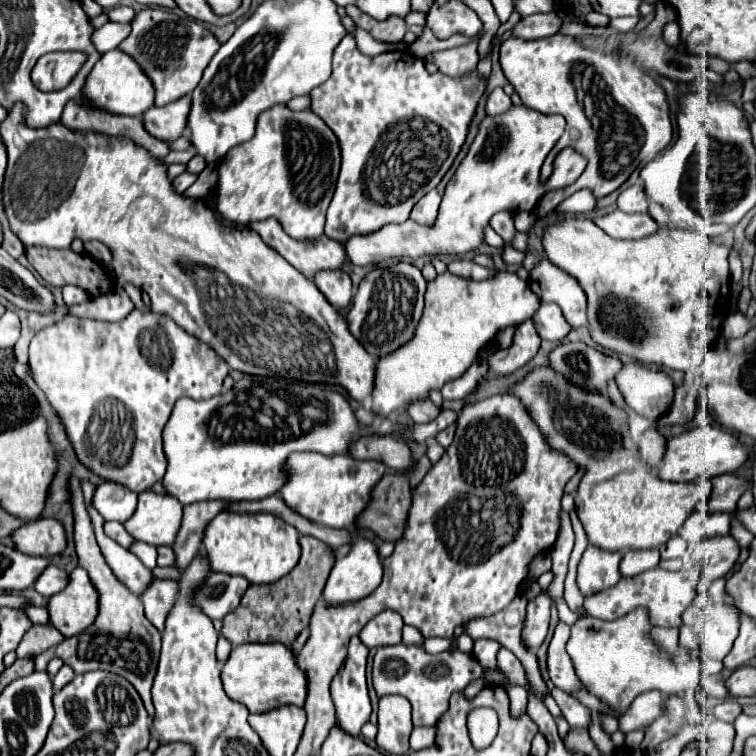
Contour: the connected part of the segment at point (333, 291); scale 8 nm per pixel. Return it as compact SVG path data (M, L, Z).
M335 269L335 271L319 271L315 275L315 285L319 291L325 295L325 299L337 309L345 309L353 297L353 287L351 279L345 271Z

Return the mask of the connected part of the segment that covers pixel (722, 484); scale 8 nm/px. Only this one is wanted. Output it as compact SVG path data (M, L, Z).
M733 473L713 477L711 485L713 485L713 489L707 499L711 513L733 513L733 509L737 509L739 497L749 487L747 481L743 481L741 477L733 475Z

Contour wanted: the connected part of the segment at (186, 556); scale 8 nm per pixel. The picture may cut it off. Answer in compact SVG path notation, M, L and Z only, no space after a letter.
M201 501L185 507L181 529L173 543L173 553L177 555L175 567L179 571L185 571L185 567L189 567L189 563L193 561L193 555L197 555L201 547L203 529L217 513L223 511L223 507L225 507L223 501L205 501L205 503Z

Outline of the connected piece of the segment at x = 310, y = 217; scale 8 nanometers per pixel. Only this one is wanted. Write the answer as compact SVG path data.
M273 105L257 117L257 131L251 141L245 141L225 155L219 165L217 181L217 213L229 223L249 223L275 217L285 233L293 239L317 239L323 235L325 211L333 199L339 175L341 155L333 131L311 111L289 111L285 105Z

